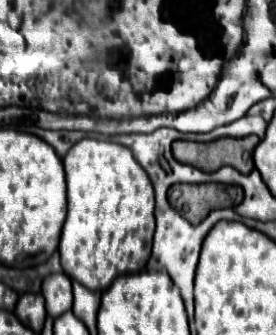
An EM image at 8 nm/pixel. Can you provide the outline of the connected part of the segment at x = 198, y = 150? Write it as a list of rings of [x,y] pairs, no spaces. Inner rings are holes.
[[[258,136],[246,138],[218,138],[212,142],[186,142],[176,140],[172,144],[172,154],[178,162],[196,166],[204,172],[216,172],[222,166],[232,166],[238,172],[252,172],[252,152],[260,142]]]

